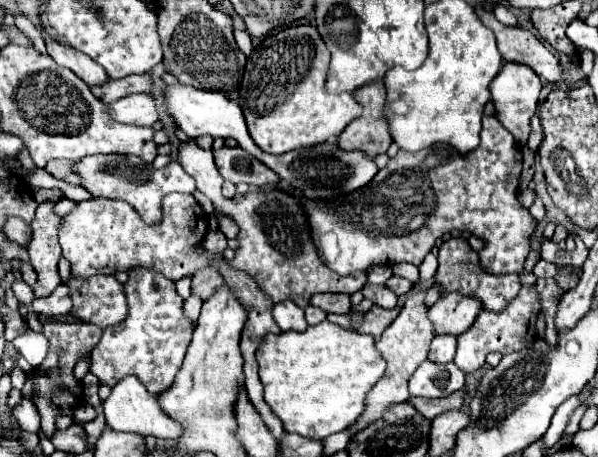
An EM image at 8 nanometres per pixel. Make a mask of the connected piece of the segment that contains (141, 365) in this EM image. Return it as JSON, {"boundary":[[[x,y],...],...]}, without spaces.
{"boundary":[[[148,267],[128,269],[124,295],[128,299],[128,315],[124,321],[104,329],[102,339],[92,351],[90,371],[110,387],[124,375],[136,375],[142,377],[142,383],[152,393],[164,393],[172,387],[174,377],[182,367],[196,323],[184,315],[184,299],[176,293],[174,281],[168,281],[162,273]]]}

